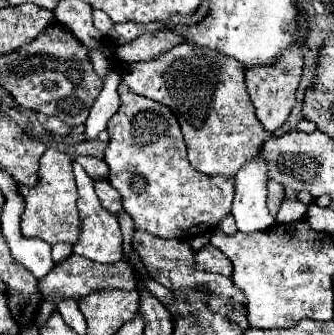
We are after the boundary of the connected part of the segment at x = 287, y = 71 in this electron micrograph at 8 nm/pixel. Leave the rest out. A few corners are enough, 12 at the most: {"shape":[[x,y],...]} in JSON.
{"shape":[[303,35],[273,67],[245,71],[257,119],[285,123],[303,73]]}

